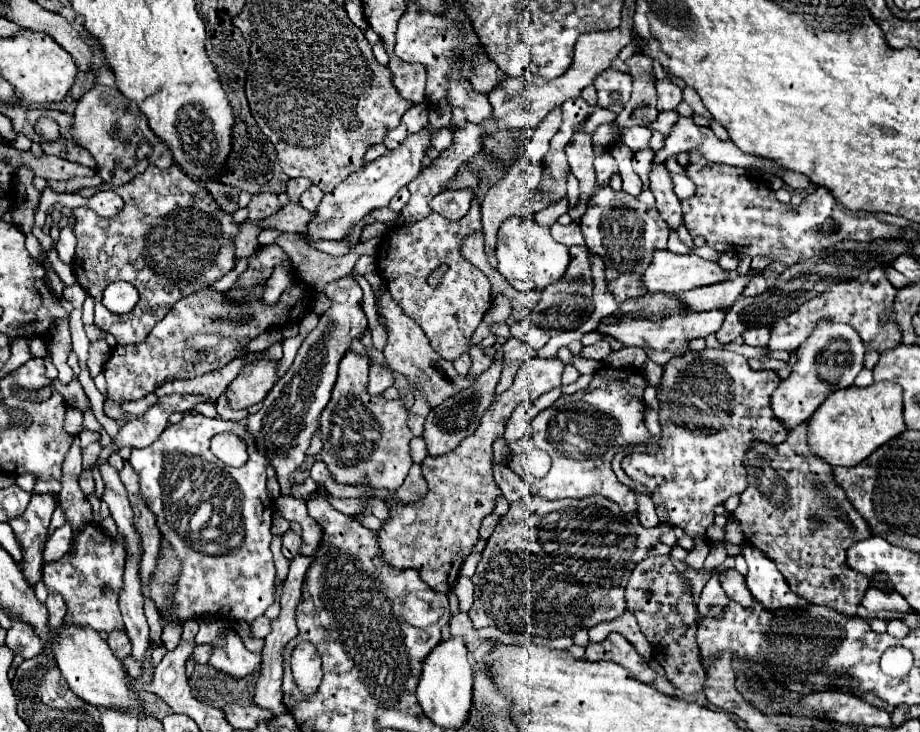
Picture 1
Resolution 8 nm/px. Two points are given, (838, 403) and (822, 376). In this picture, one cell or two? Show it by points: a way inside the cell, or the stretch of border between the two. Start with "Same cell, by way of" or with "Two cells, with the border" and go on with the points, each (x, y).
Two cells, with the border (809, 420), (817, 411), (817, 408), (820, 408), (821, 404), (824, 404), (825, 400), (828, 400), (828, 397), (833, 392), (841, 391), (853, 385)

